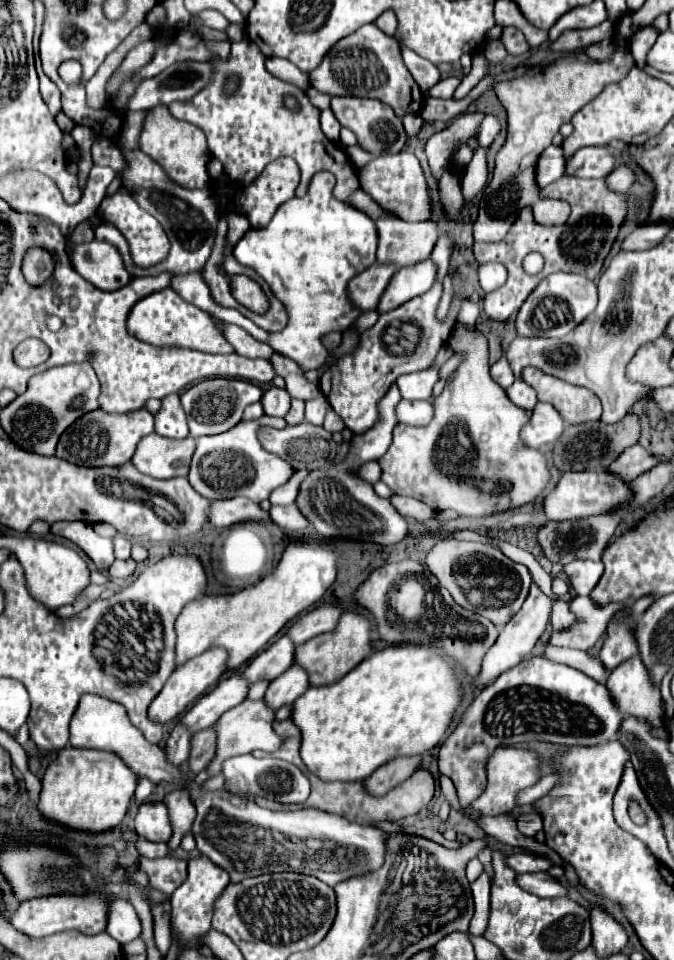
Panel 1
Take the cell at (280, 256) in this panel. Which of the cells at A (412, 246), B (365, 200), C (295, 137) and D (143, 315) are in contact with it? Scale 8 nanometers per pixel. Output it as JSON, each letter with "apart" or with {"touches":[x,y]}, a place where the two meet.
{"A":{"touches":[377,238]},"B":{"touches":[361,211]},"C":{"touches":[332,190]},"D":{"touches":[190,302]}}

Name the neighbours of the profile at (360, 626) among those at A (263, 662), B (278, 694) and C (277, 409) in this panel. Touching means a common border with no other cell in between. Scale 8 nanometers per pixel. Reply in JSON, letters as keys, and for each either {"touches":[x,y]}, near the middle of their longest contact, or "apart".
{"A":{"touches":[295,653]},"B":{"touches":[305,670]},"C":"apart"}

